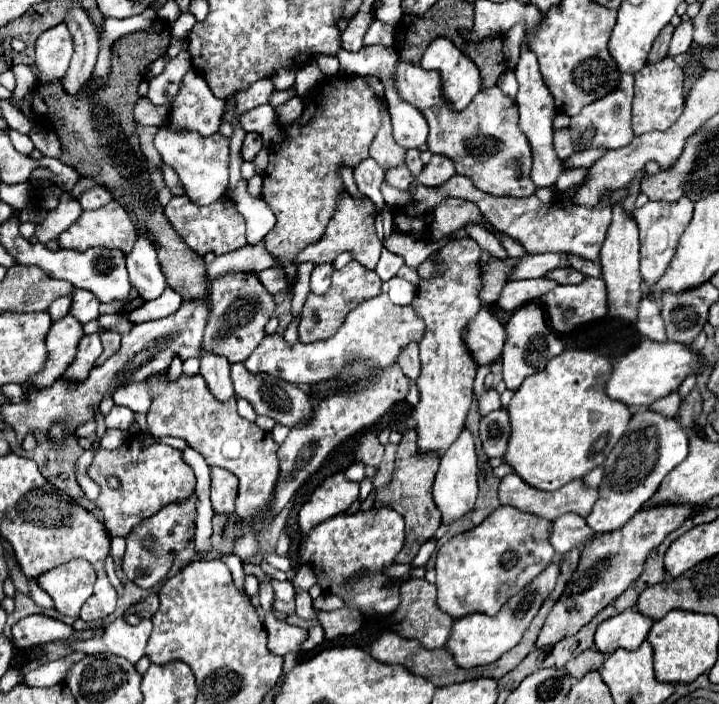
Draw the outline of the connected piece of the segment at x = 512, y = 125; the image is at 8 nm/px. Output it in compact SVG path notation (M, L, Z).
M401 61L397 67L397 77L395 77L397 89L405 101L411 105L419 107L421 113L425 113L425 119L429 123L429 151L437 155L445 155L455 163L455 171L463 177L469 177L473 185L489 195L495 197L527 197L535 193L535 185L529 177L531 173L531 147L523 131L519 129L519 109L515 99L507 97L499 87L485 89L477 93L473 103L469 103L467 109L463 111L451 111L447 103L443 103L443 97L439 93L439 73L435 71L423 71L419 65L411 65L407 61Z

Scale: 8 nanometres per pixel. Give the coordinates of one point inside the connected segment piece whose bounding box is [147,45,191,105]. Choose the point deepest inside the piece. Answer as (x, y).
(162, 89)

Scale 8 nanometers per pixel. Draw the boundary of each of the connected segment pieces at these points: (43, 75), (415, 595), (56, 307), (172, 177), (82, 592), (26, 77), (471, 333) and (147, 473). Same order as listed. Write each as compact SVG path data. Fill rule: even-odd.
M61 23L53 29L47 29L39 35L35 45L35 69L39 75L39 81L51 83L63 79L69 61L75 53L73 35L69 33L67 25Z
M411 579L399 587L399 593L401 593L401 603L397 605L393 615L380 618L372 616L371 619L380 620L382 629L383 627L388 628L388 630L396 632L397 635L401 635L405 639L417 639L425 649L445 647L449 633L451 633L451 627L453 627L453 619L447 613L443 613L441 609L437 609L435 585L427 583L425 579Z
M59 297L59 301L51 303L51 307L47 309L51 321L55 323L55 321L63 319L63 317L69 313L69 305L71 305L71 297Z
M161 165L161 173L163 173L163 179L165 179L165 185L169 187L169 191L173 195L179 195L181 193L181 185L179 185L179 179L177 179L177 173L167 167L167 165Z
M83 559L69 561L39 577L43 591L55 601L55 609L69 617L79 617L83 603L93 595L96 573Z
M13 65L11 69L13 69L15 77L17 77L17 89L11 93L9 101L17 103L17 101L21 101L33 89L33 85L35 85L35 73L27 65Z
M481 309L477 317L467 325L465 347L477 365L489 365L501 357L505 345L505 327L491 315L489 309Z
M129 437L117 449L99 449L87 475L101 487L99 497L93 501L97 509L103 511L103 525L111 537L125 537L143 519L155 515L161 507L169 503L183 503L195 491L193 469L181 459L181 451L163 443L151 447L141 447L137 437ZM109 477L119 479L119 487L111 489L107 485Z

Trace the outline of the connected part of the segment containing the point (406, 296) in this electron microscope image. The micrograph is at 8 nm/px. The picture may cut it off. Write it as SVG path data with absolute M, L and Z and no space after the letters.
M393 277L389 281L389 297L395 305L411 305L415 295L417 295L417 289L409 281L401 277Z

